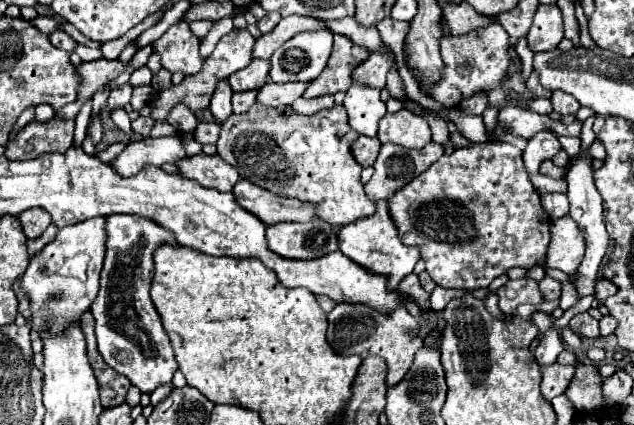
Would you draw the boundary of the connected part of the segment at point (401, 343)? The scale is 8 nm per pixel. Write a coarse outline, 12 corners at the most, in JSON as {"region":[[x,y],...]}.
{"region":[[340,302],[328,314],[338,354],[382,356],[398,384],[424,346],[406,306],[388,316]]}

